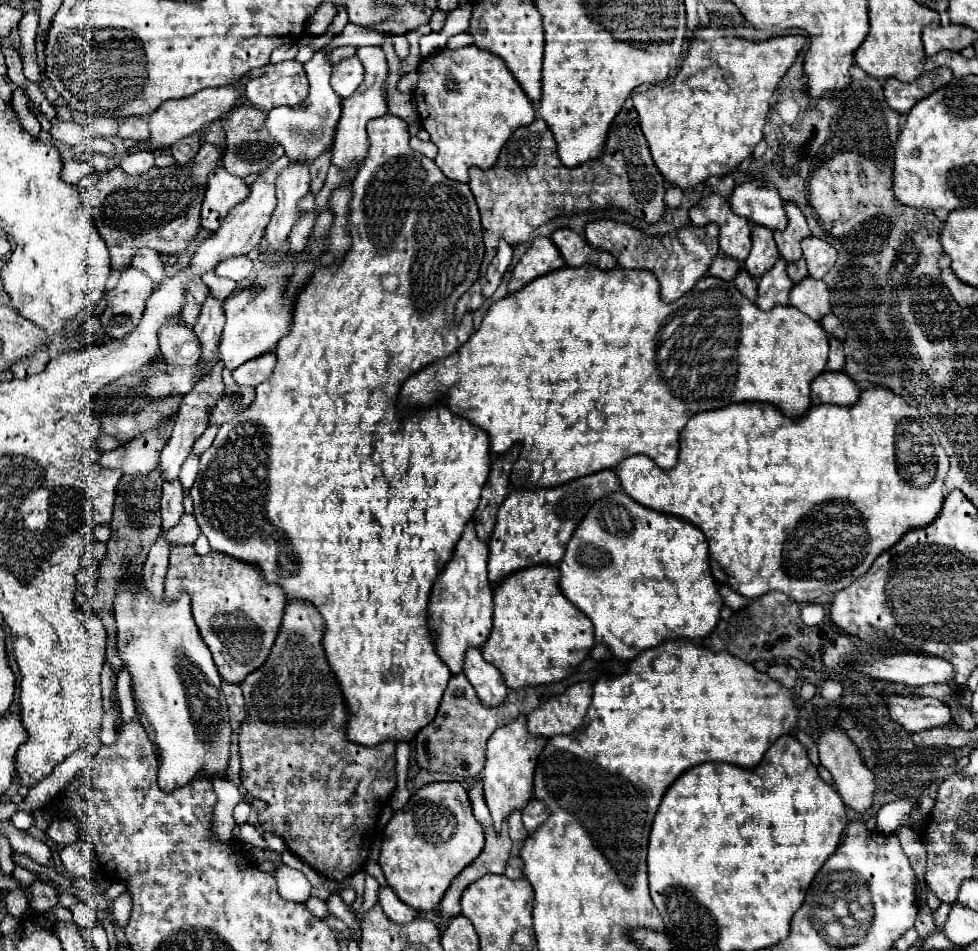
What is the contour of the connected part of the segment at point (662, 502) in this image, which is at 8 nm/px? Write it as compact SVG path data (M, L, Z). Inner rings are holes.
M874 385L860 393L860 399L850 407L840 405L812 405L802 417L786 417L778 407L770 403L732 403L720 409L702 411L696 413L696 417L690 417L686 429L682 431L682 443L680 443L680 455L674 469L660 469L650 457L646 455L632 455L624 459L616 473L620 477L622 489L640 505L674 515L682 521L688 521L696 525L708 539L710 545L710 569L716 581L730 585L740 595L748 599L756 599L770 591L782 591L796 603L810 603L822 595L834 595L848 585L852 585L860 575L864 575L874 559L890 549L908 529L928 525L932 517L940 511L940 505L944 501L944 475L948 471L948 457L938 443L938 437L934 429L916 413L912 407L900 397L894 395L892 389Z

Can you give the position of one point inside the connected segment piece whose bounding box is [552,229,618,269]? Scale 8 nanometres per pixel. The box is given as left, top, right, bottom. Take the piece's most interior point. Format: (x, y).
(575, 249)

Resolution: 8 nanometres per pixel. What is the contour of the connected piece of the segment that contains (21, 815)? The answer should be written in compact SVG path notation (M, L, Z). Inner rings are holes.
M16 811L10 821L12 821L20 831L30 831L30 829L36 825L34 817L32 817L30 813L24 813L24 811Z

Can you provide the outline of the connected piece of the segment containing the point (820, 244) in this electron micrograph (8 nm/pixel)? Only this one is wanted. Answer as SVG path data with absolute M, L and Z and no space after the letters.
M818 237L802 239L802 251L808 263L808 275L816 279L822 279L836 263L836 249Z

